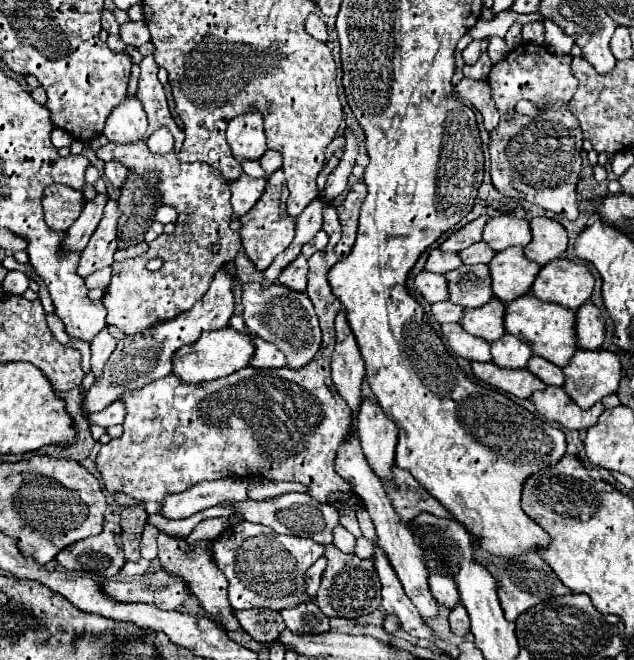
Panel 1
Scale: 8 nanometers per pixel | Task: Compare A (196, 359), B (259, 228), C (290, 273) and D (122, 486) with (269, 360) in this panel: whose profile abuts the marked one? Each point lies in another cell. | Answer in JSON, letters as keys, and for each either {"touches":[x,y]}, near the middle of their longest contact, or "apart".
{"A":{"touches":[254,350]},"B":"apart","C":"apart","D":{"touches":[267,367]}}

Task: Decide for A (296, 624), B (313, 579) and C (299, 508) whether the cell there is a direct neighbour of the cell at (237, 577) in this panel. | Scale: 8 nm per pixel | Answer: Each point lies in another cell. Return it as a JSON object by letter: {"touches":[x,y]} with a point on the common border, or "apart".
{"A":{"touches":[295,605]},"B":{"touches":[304,576]},"C":{"touches":[283,533]}}

